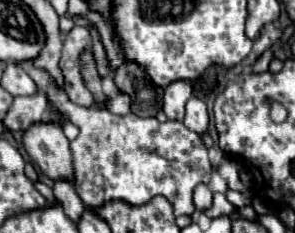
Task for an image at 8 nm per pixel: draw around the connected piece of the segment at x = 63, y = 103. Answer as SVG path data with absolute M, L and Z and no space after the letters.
M29 61L19 63L39 85L41 91L47 93L49 103L59 109L65 115L65 121L71 121L79 127L79 135L75 141L71 141L71 153L73 153L73 169L75 169L75 191L83 199L85 205L103 205L111 199L121 199L131 205L143 205L151 201L155 195L163 195L175 209L177 215L193 215L193 187L199 183L209 183L211 179L211 161L207 157L207 149L201 141L201 137L195 131L189 131L181 121L165 121L159 123L157 119L141 119L135 113L129 115L113 115L111 111L103 111L97 107L85 109L69 101L65 91L55 89L51 83L51 77L45 71L35 69Z

